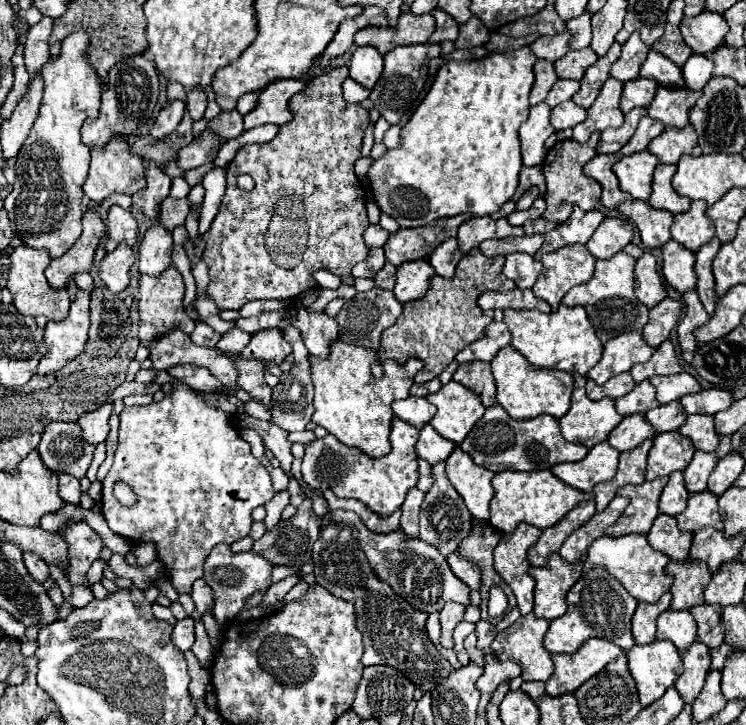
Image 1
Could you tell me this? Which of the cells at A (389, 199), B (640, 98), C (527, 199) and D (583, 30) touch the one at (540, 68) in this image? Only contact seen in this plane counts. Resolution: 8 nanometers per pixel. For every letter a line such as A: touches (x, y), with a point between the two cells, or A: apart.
A: touches (533, 82)
B: apart
C: apart
D: apart

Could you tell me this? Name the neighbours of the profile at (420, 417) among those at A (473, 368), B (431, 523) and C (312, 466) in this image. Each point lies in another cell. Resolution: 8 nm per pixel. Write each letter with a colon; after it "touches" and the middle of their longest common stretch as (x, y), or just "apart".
A: apart
B: apart
C: touches (407, 423)

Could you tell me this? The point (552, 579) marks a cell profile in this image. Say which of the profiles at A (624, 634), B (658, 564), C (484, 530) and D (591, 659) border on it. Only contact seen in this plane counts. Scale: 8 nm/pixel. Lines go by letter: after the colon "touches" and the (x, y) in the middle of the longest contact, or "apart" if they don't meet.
A: touches (565, 599)
B: touches (584, 563)
C: apart
D: apart

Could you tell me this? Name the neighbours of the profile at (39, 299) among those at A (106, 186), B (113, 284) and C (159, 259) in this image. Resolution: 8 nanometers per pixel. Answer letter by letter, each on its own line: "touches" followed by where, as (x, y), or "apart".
A: apart
B: apart
C: apart

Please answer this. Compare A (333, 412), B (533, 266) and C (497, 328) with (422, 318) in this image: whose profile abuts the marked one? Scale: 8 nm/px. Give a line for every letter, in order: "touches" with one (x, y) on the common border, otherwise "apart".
A: touches (402, 363)
B: touches (506, 275)
C: touches (473, 341)

